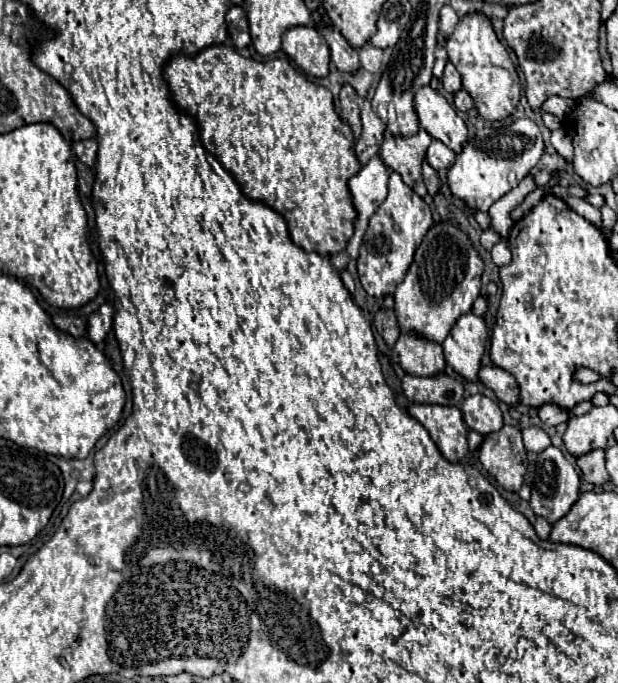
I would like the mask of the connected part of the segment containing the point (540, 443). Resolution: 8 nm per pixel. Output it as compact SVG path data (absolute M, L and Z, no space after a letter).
M525 427L525 429L521 429L521 433L523 433L523 443L525 443L527 451L541 453L543 449L547 449L551 445L549 435L541 427Z

